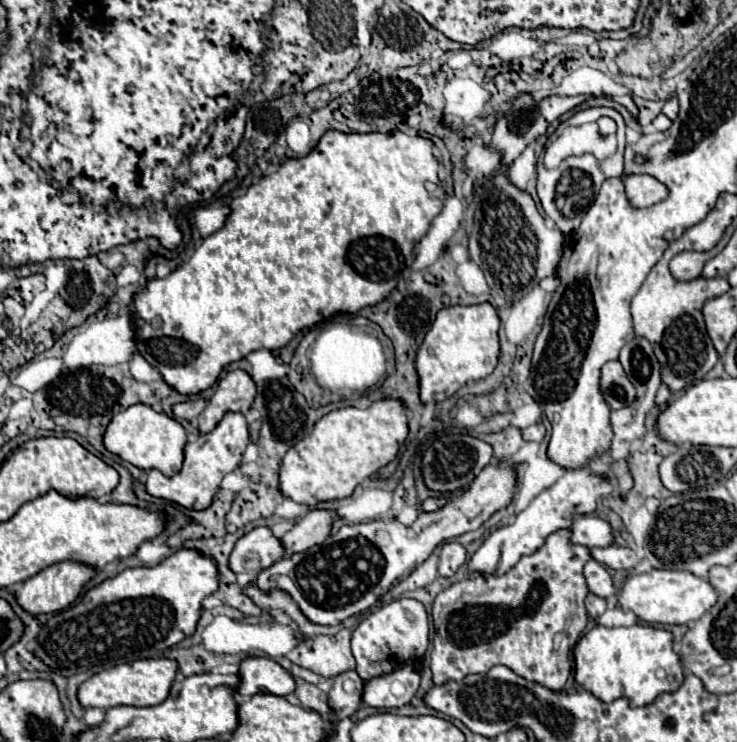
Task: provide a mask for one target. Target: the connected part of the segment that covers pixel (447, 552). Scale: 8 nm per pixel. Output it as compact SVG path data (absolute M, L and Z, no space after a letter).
M446 542L440 552L440 566L438 572L440 576L454 576L456 570L466 562L466 550L458 542Z

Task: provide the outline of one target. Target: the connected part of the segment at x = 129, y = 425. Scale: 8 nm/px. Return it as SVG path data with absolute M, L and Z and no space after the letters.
M134 404L128 410L116 414L104 434L104 446L120 456L122 460L134 464L142 470L160 470L166 476L174 476L180 472L184 462L184 446L186 446L186 430L174 418L164 412L156 412L146 404Z

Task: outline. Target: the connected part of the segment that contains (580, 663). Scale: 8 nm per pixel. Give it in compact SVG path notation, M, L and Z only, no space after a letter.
M596 626L588 630L574 646L574 680L604 702L628 698L632 706L646 706L658 694L676 690L682 684L684 670L678 654L672 650L672 634L662 628L634 626Z

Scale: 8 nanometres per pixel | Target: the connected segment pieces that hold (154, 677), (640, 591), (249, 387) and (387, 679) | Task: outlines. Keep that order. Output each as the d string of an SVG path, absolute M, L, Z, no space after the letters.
M150 658L150 660L134 660L132 664L120 664L108 670L102 670L90 676L78 688L78 702L84 708L112 708L112 706L156 706L166 700L170 692L174 674L178 672L178 664L168 658Z
M650 570L642 574L630 574L616 598L620 610L634 612L648 624L688 624L708 612L718 600L718 594L714 594L710 582L694 578L694 574L686 574L682 570Z
M244 370L228 372L210 398L206 410L196 418L198 430L202 434L214 430L214 426L222 420L226 412L242 412L246 414L256 396L256 384Z
M408 662L382 678L366 682L362 700L374 708L400 708L410 704L420 686L420 674L414 672L412 666L414 662Z

